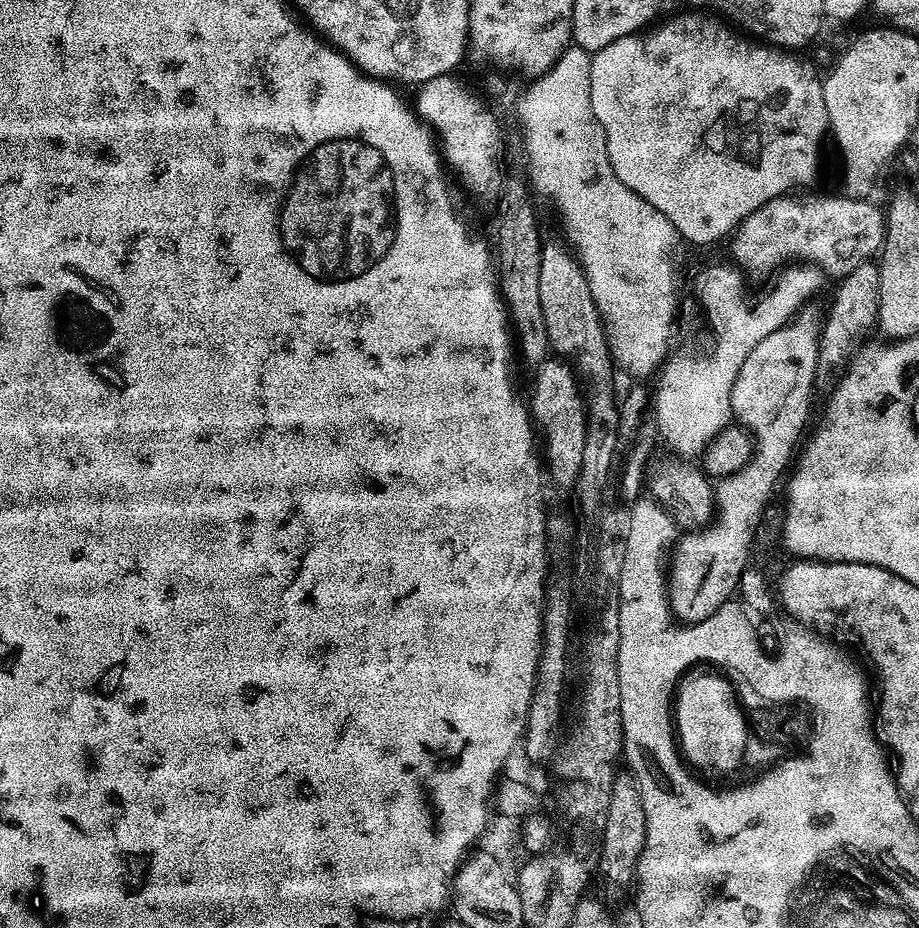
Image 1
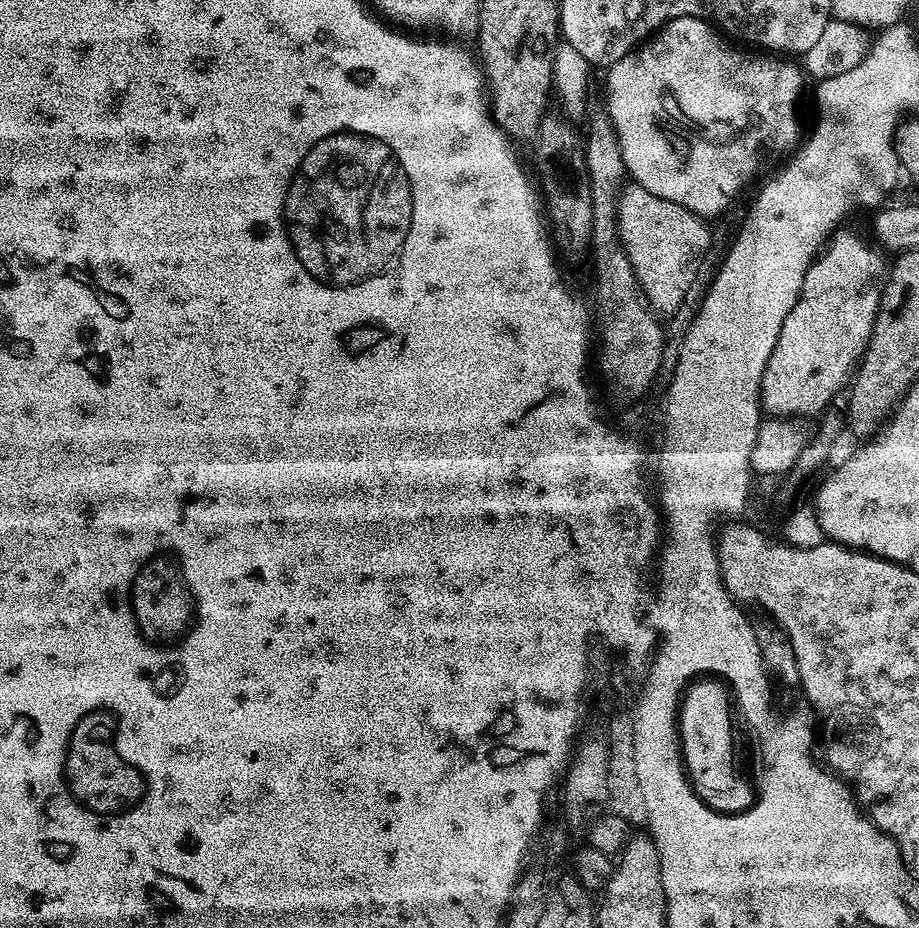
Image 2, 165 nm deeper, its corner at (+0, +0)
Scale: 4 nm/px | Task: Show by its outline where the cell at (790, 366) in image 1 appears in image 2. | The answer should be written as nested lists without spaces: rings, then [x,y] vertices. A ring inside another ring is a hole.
[[[833,231],[827,237],[816,258],[809,264],[802,278],[802,290],[790,314],[786,314],[786,322],[782,322],[782,330],[778,334],[778,342],[774,342],[770,362],[766,362],[760,402],[769,417],[810,418],[814,412],[822,411],[840,391],[840,395],[845,391],[870,342],[886,279],[885,253],[879,247],[871,248],[856,232],[840,231]]]

